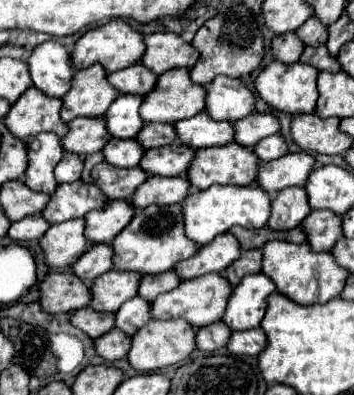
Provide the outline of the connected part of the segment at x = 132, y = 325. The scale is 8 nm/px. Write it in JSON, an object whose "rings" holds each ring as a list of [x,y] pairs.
{"rings":[[[132,297],[116,311],[116,327],[126,331],[128,335],[134,335],[138,329],[142,329],[144,323],[148,323],[152,303],[144,301],[142,297]]]}

